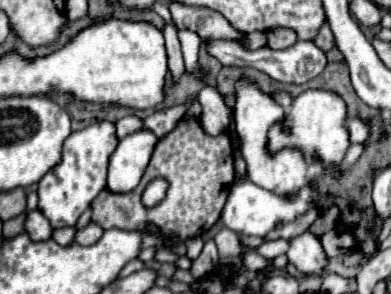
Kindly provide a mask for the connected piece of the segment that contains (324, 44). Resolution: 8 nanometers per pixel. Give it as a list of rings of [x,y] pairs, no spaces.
[[[323,22],[323,28],[319,28],[319,36],[315,36],[313,42],[315,42],[323,52],[329,52],[329,50],[335,46],[335,38],[333,38],[327,22]]]

